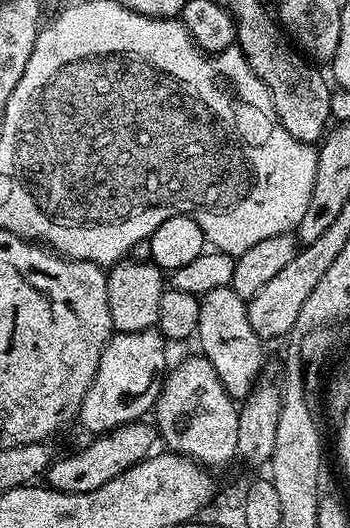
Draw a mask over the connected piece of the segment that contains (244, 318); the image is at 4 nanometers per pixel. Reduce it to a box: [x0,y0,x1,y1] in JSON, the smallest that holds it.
[197,286,265,397]

